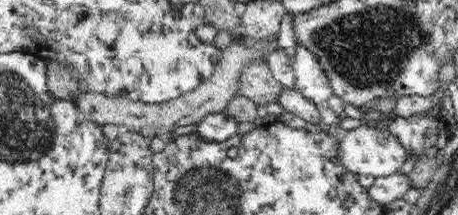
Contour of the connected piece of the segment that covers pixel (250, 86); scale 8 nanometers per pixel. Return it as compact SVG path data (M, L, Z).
M251 62L240 77L239 95L249 98L257 106L276 103L284 91L267 63Z

